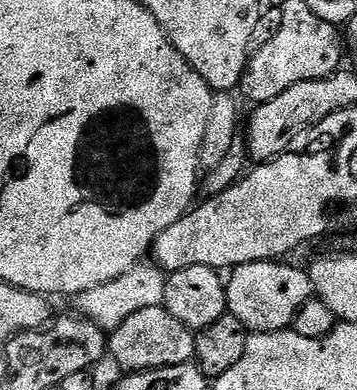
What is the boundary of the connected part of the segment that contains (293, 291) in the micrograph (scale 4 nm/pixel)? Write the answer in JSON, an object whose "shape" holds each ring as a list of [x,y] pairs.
{"shape":[[[289,261],[253,262],[235,266],[225,279],[226,308],[229,314],[236,316],[247,331],[255,334],[267,334],[277,330],[289,330],[296,320],[296,312],[314,294],[309,273],[298,266],[289,266]]]}

